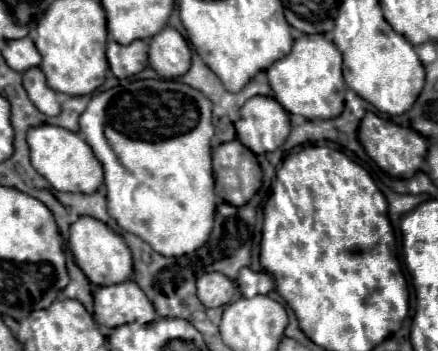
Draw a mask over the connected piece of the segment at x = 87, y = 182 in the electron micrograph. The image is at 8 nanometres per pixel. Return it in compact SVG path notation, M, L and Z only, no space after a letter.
M42 124L28 130L28 146L30 146L30 158L32 158L34 170L42 174L54 190L92 194L102 186L104 168L100 166L92 148L84 142L80 134L60 126Z

